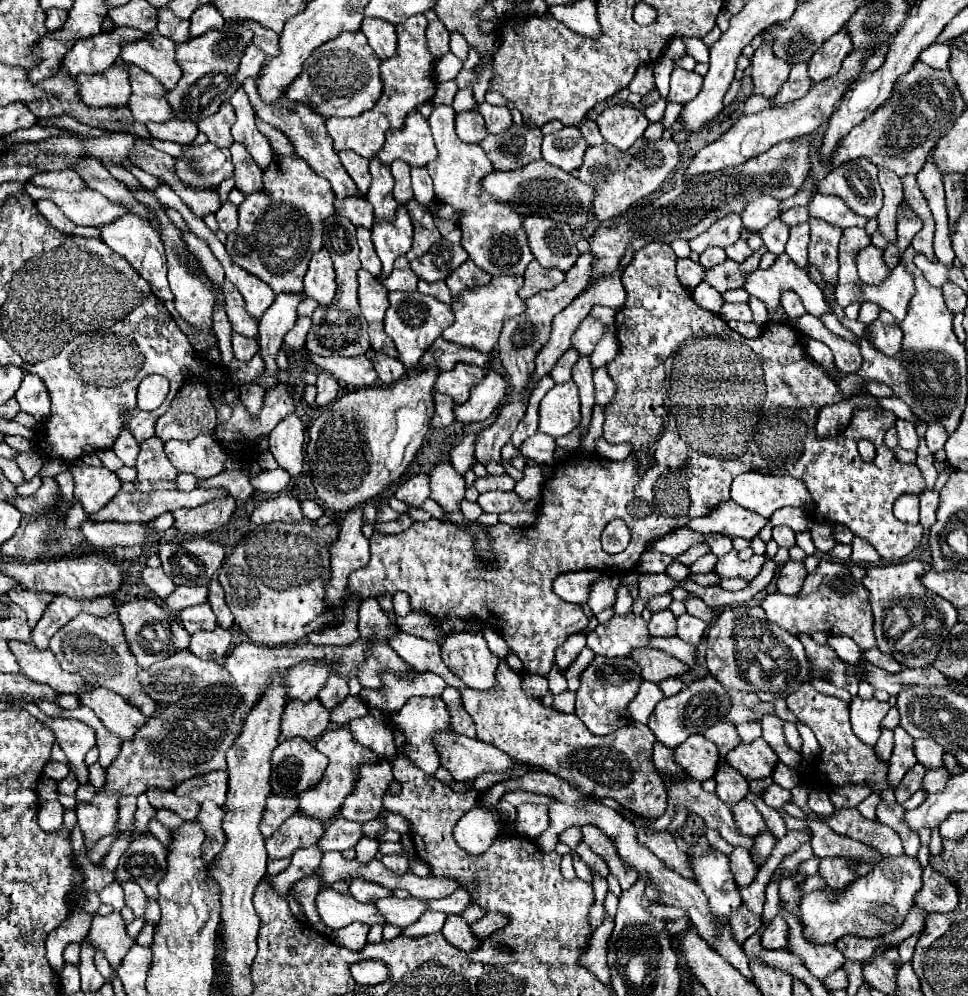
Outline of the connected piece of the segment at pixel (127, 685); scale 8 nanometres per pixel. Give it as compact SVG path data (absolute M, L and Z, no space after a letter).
M80 613L68 625L64 625L52 639L50 651L56 655L60 667L68 673L80 673L92 687L106 687L122 695L130 705L138 707L146 717L154 711L154 701L144 695L138 681L138 663L132 653L128 653L128 643L124 639L124 629L120 627L118 615L110 615L106 619L92 617L88 613Z

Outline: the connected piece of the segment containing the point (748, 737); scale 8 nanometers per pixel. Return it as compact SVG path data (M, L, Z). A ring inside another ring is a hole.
M744 723L744 725L738 725L738 733L744 743L752 743L752 741L760 739L762 729L760 729L760 723Z

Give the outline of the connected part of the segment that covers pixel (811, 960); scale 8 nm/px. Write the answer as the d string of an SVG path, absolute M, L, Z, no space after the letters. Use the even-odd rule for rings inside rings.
M780 907L780 915L786 919L788 927L790 927L790 943L788 949L794 951L798 957L802 957L804 965L810 969L812 975L830 975L836 969L840 969L844 965L844 955L838 951L836 945L832 943L824 943L824 945L812 945L804 939L804 935L800 933L800 925L798 921L786 913Z

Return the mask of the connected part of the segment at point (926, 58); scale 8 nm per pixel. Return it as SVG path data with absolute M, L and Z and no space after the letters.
M944 43L944 45L930 45L926 47L920 57L918 57L922 63L930 65L930 67L936 67L936 69L948 69L948 59L950 59L950 47Z

